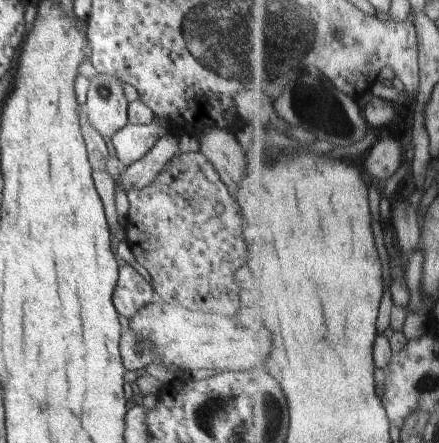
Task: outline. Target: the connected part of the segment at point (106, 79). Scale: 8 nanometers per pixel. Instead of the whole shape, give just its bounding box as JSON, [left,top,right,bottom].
[83,72,129,139]

